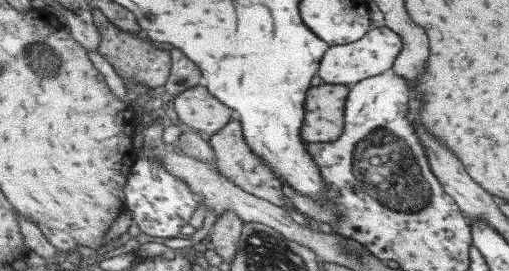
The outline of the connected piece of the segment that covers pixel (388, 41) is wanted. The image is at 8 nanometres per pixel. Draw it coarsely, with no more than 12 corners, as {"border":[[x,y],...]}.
{"border":[[372,27],[335,45],[320,67],[326,83],[347,86],[393,69],[402,37]]}

